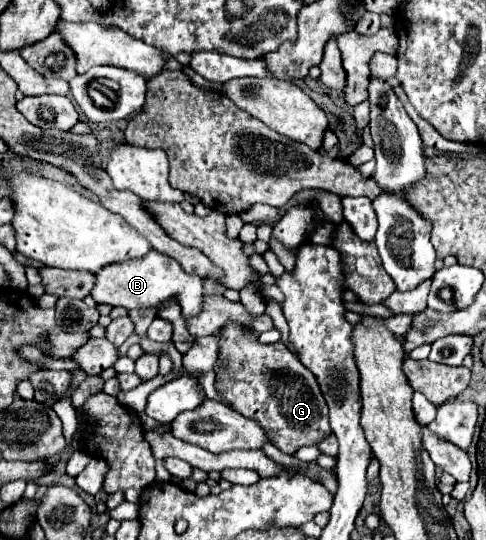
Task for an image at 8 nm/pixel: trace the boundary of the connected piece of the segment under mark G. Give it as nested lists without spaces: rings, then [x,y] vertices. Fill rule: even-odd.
[[[226,324],[220,332],[222,374],[216,380],[218,392],[250,420],[258,420],[260,428],[272,436],[272,444],[284,454],[296,454],[302,446],[314,446],[332,434],[328,424],[328,406],[316,382],[316,376],[294,356],[282,342],[260,344],[240,324]]]

